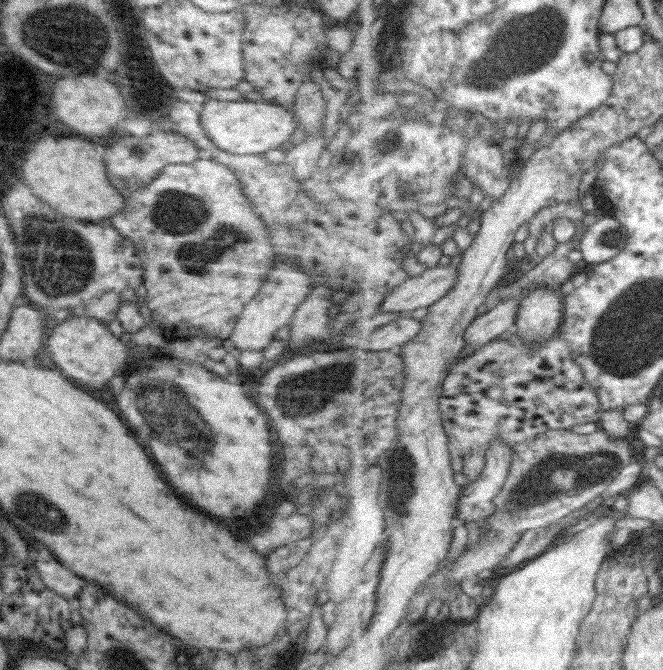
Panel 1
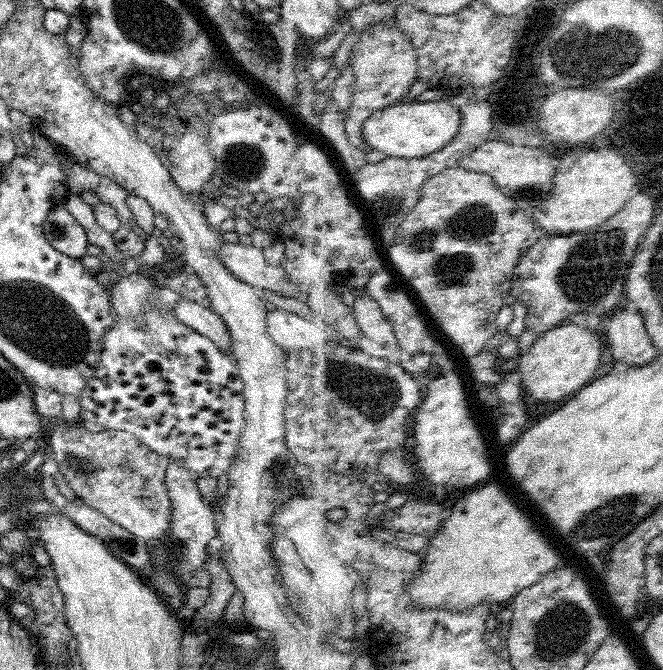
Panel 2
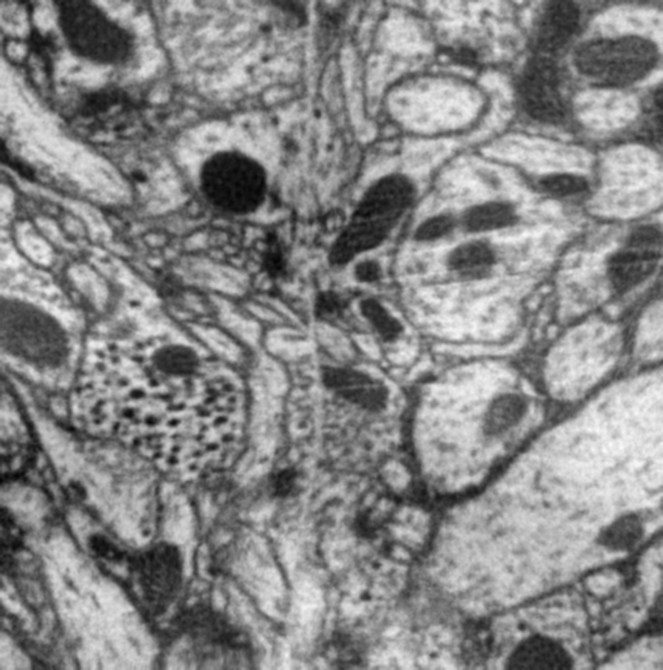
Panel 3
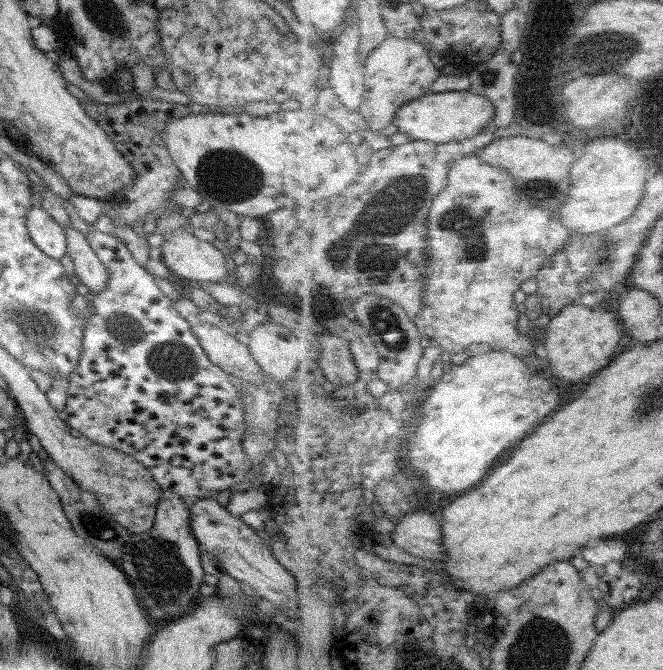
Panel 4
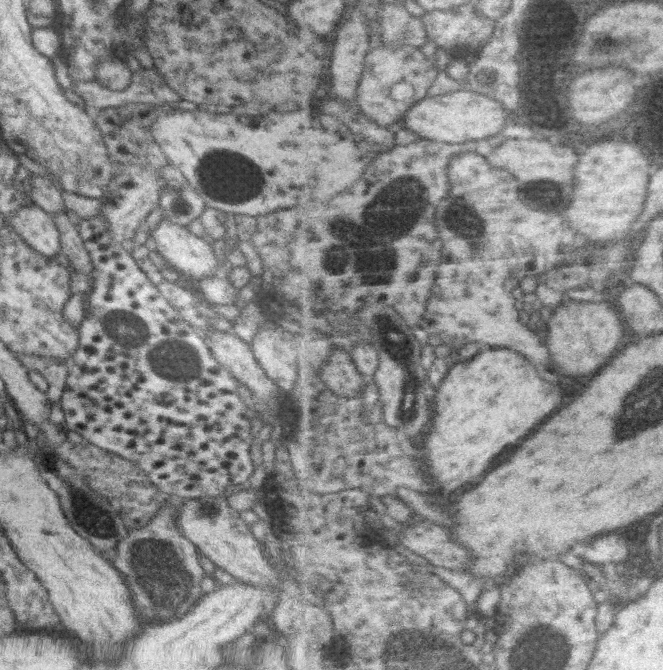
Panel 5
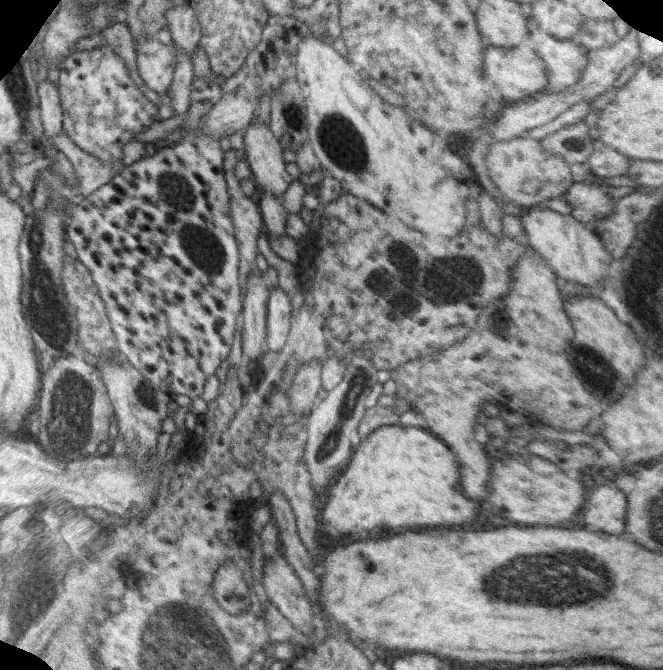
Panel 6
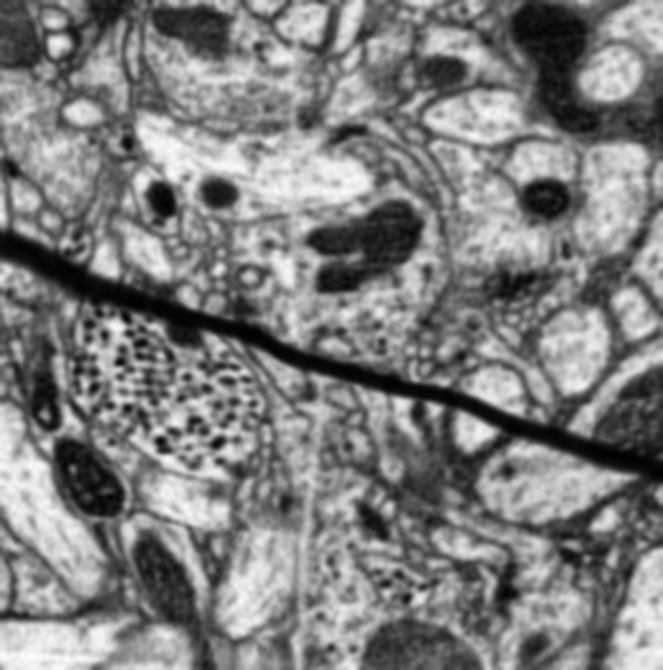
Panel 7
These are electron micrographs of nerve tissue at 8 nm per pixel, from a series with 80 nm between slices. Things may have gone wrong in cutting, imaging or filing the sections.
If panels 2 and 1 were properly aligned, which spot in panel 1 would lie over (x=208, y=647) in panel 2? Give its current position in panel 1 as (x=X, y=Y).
(x=456, y=630)

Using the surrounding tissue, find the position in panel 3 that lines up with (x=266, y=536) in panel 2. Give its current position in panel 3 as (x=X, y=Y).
(x=250, y=538)

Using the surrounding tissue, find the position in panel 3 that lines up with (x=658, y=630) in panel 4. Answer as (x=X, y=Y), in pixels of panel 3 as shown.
(x=659, y=658)

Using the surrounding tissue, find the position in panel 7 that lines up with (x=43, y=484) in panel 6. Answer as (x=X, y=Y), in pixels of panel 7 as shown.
(x=191, y=648)

